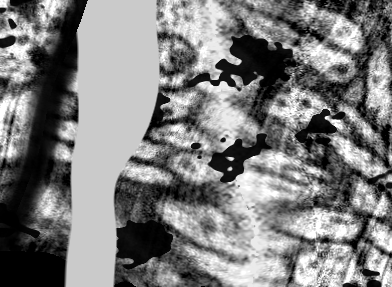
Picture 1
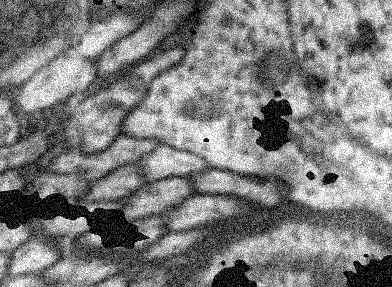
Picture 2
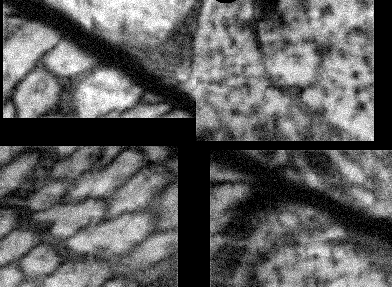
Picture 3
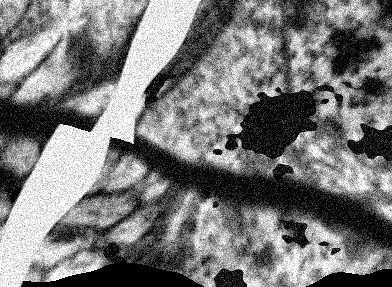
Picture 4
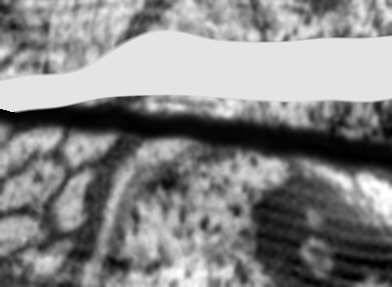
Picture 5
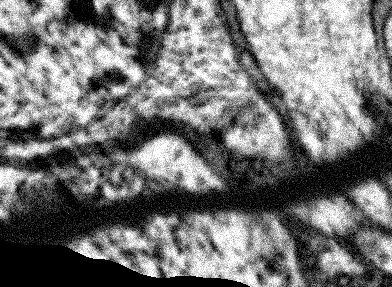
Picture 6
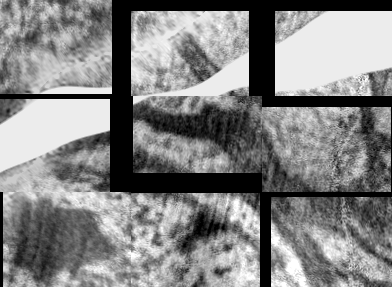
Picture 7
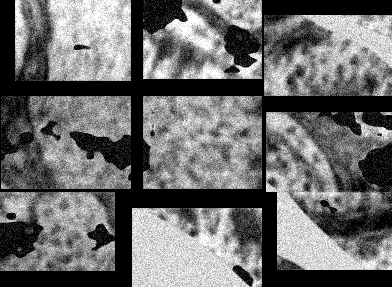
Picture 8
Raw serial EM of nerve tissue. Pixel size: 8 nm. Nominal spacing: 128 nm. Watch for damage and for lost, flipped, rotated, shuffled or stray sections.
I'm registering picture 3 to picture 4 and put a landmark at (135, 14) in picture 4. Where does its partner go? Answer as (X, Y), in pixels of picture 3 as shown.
(165, 67)

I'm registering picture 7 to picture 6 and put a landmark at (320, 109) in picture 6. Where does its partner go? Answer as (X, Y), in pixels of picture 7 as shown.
(298, 118)

